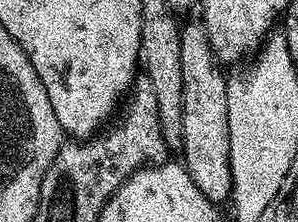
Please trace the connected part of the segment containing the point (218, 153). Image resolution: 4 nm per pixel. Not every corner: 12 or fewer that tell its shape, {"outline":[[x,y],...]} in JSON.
{"outline":[[185,23],[183,166],[212,203],[232,196],[226,72]]}

